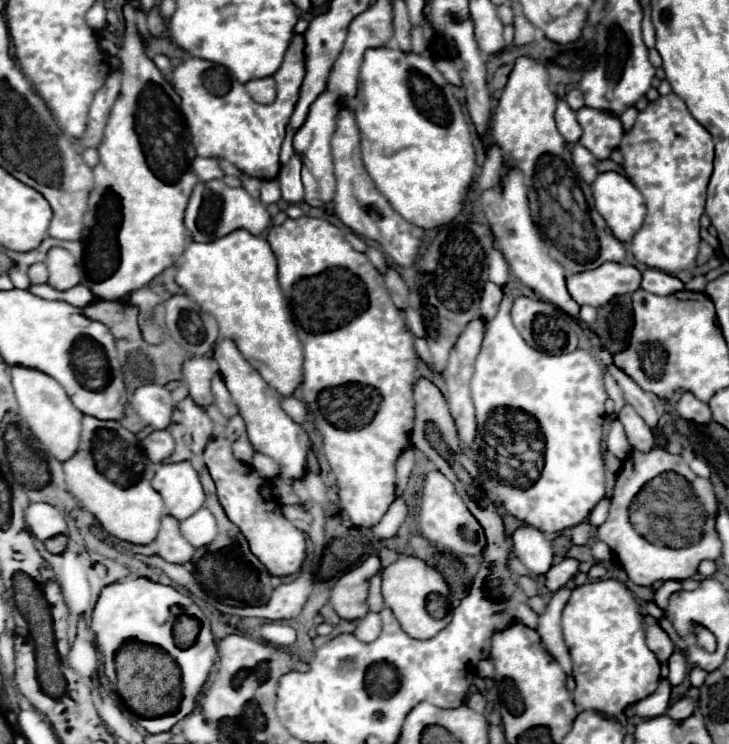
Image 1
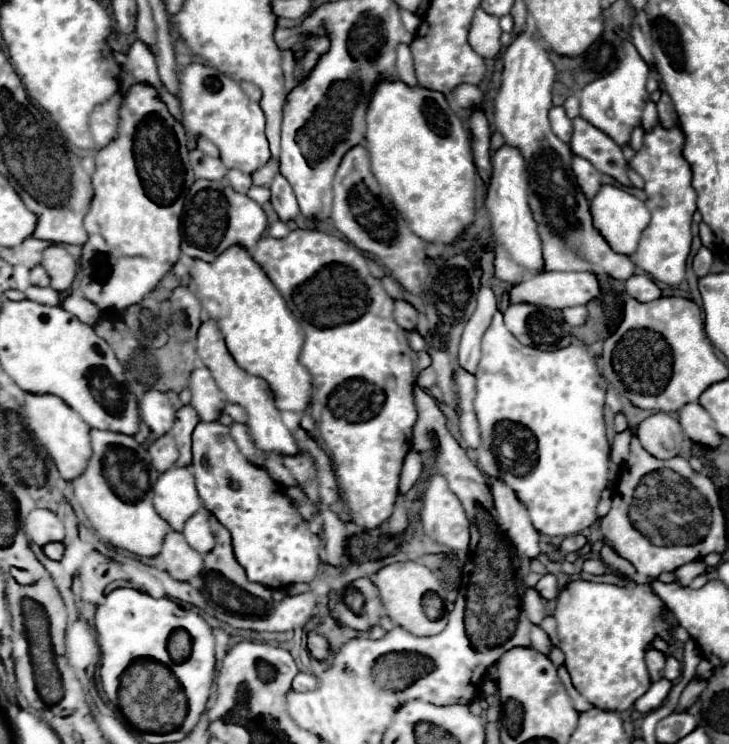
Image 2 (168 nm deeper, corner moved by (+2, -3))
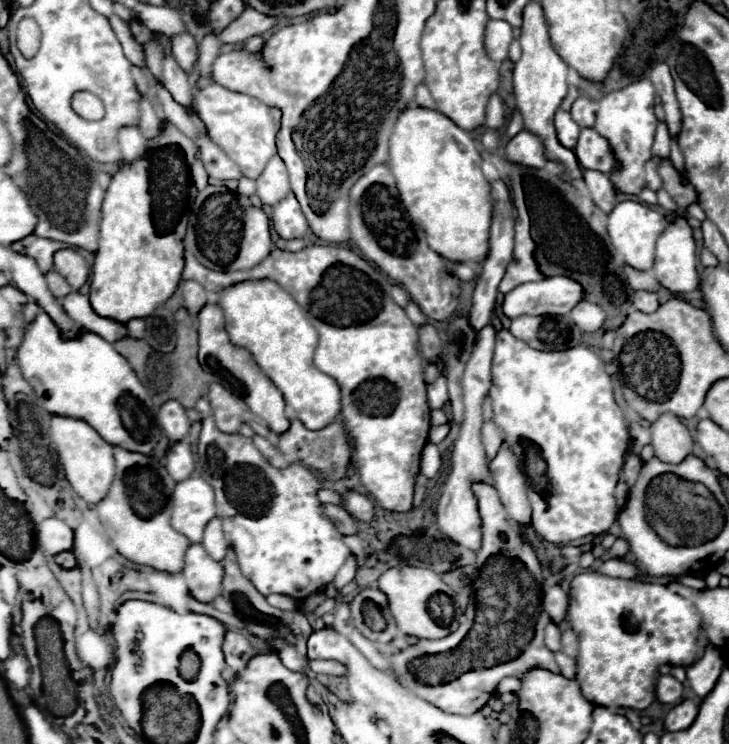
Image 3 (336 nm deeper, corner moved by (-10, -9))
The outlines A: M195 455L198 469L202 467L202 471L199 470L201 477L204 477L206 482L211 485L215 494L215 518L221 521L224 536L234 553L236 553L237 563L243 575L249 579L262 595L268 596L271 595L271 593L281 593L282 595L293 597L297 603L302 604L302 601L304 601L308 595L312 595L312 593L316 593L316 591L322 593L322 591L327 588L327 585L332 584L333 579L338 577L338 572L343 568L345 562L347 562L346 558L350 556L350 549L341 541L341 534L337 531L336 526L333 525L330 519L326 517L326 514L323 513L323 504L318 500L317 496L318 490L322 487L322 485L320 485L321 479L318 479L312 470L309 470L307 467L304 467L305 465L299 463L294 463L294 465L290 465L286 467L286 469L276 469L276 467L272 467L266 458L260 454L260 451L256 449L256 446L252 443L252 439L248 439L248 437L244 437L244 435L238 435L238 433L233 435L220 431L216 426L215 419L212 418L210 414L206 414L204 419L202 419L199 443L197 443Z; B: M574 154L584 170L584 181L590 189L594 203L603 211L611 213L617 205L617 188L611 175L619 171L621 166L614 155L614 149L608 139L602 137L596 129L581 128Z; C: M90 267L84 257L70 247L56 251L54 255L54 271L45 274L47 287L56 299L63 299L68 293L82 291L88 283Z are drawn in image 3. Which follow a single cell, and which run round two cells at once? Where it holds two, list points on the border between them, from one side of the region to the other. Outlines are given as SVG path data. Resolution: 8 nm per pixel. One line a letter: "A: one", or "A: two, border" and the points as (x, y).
A: one
B: two, border (584, 169), (592, 168), (610, 176)
C: two, border (54, 271), (65, 280), (73, 290)

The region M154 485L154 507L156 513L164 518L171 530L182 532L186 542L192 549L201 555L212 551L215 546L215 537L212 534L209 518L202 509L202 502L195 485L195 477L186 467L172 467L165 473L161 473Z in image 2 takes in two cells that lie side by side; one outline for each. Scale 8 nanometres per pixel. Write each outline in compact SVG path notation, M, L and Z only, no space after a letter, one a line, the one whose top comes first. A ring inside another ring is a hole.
M172 467L161 473L154 485L154 507L171 530L183 531L186 521L198 510L202 502L195 485L195 477L186 467Z
M198 510L186 521L183 531L186 542L201 555L212 551L215 537L212 534L209 518L204 510Z

